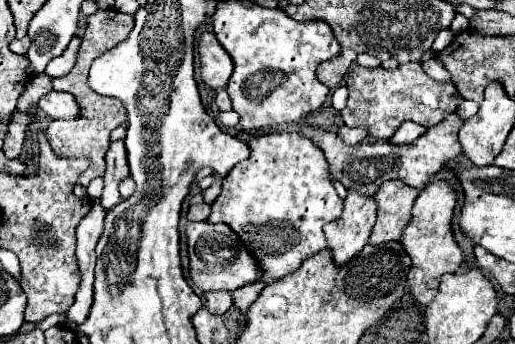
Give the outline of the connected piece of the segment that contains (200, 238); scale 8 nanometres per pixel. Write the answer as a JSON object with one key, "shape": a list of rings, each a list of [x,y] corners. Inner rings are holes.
{"shape":[[[188,222],[186,244],[188,244],[188,258],[190,258],[190,278],[200,290],[232,292],[248,282],[260,280],[260,268],[256,260],[242,246],[238,246],[236,234],[226,224]]]}

